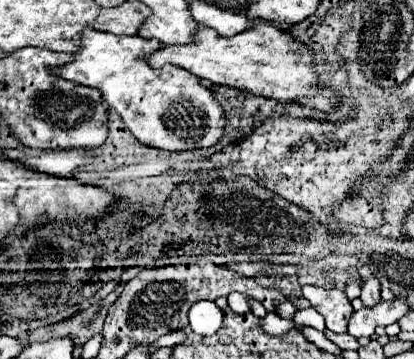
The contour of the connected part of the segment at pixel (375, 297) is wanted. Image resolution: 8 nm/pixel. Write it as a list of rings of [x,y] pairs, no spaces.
[[[373,277],[373,279],[367,279],[363,283],[363,289],[361,289],[361,301],[363,305],[371,307],[371,305],[377,305],[379,303],[379,281]]]

